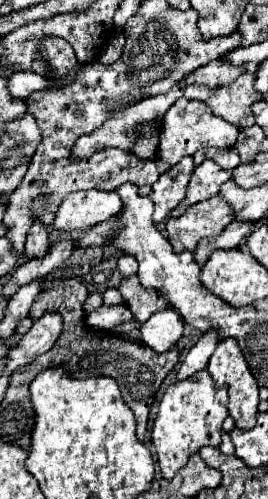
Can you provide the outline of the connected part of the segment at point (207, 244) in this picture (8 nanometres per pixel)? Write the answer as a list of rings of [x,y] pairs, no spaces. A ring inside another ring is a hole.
[[[230,222],[220,234],[216,236],[208,236],[208,238],[202,238],[194,250],[194,260],[202,266],[206,260],[208,260],[208,254],[212,254],[212,250],[218,250],[218,248],[236,248],[242,244],[242,240],[250,234],[252,230],[252,224],[250,222]]]

